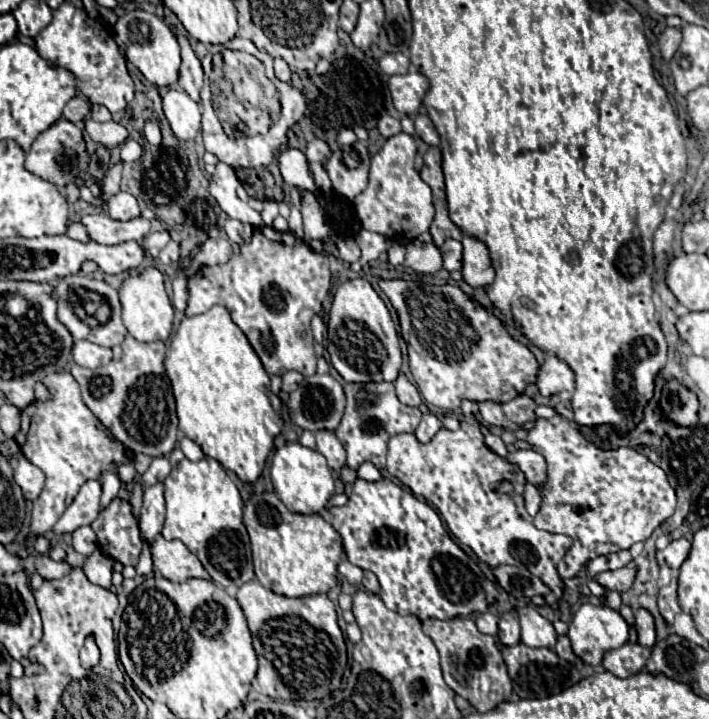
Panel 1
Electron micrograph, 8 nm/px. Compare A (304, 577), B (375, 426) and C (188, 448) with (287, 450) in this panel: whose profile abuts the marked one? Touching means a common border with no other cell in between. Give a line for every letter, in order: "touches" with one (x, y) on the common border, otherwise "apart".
A: touches (293, 511)
B: apart
C: apart

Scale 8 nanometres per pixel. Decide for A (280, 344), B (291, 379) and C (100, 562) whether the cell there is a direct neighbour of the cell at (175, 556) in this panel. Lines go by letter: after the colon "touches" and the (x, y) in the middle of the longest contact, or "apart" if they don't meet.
A: apart
B: apart
C: apart

